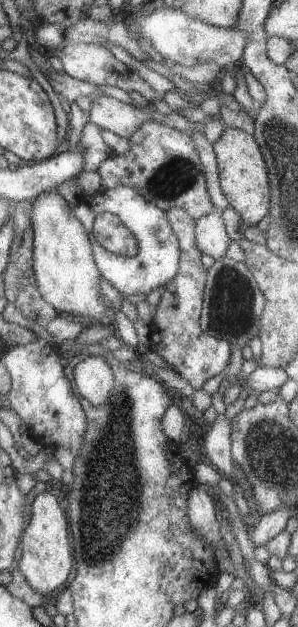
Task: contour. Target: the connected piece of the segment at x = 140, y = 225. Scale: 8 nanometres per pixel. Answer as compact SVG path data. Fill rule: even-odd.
M119 185L104 191L99 189L92 196L80 196L77 201L77 206L71 210L86 230L92 248L92 257L99 269L100 276L107 280L121 295L147 295L151 290L163 286L165 282L175 276L180 255L177 237L170 227L166 214L154 204L147 202L134 188ZM101 212L110 212L117 216L133 235L137 252L132 257L111 254L101 248L96 241L92 224L94 218Z

